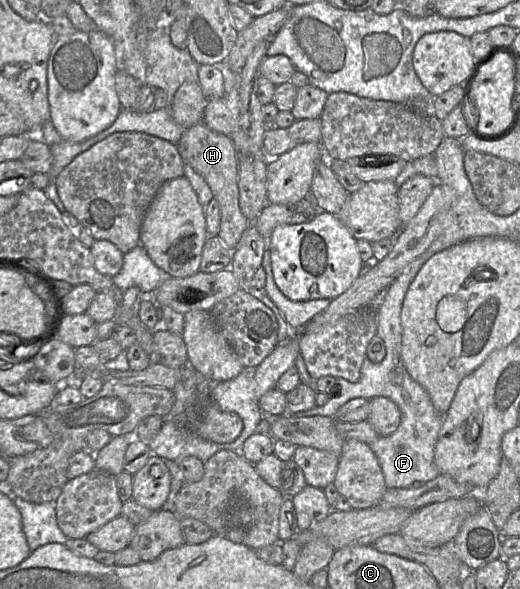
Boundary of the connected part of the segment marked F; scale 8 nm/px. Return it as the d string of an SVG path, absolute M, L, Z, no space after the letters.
M422 253L411 261L379 299L376 334L384 341L386 348L385 358L380 363L373 363L366 356L360 369L360 379L357 382L336 378L337 385L329 394L330 399L324 406L315 406L310 410L294 414L287 412L287 415L297 417L335 417L339 408L351 399L366 398L370 400L378 396L391 399L400 409L400 425L393 434L379 436L374 442L369 444L378 458L387 488L410 488L418 486L435 479L441 474L434 462L434 450L444 415L436 410L427 390L410 376L401 355L401 311L403 301L410 284L421 267L430 258L430 256L423 256Z

